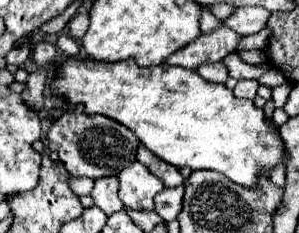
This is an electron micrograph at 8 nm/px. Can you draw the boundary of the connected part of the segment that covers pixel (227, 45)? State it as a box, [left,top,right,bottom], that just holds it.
[167,26,243,70]

